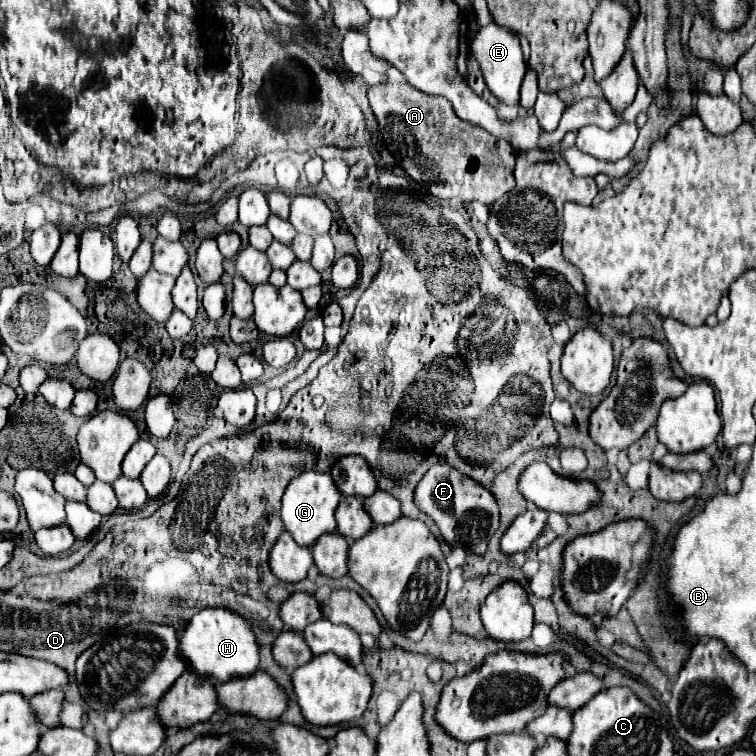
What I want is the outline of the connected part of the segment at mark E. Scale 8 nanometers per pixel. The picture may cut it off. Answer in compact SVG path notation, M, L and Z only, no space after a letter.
M489 23L487 27L481 27L479 35L475 37L475 41L471 45L471 51L477 57L477 63L481 67L481 73L485 77L489 91L499 101L503 101L507 105L517 105L519 103L519 87L521 87L523 75L527 71L525 61L523 61L523 53L521 53L521 45L519 45L519 37L501 29L495 23Z

